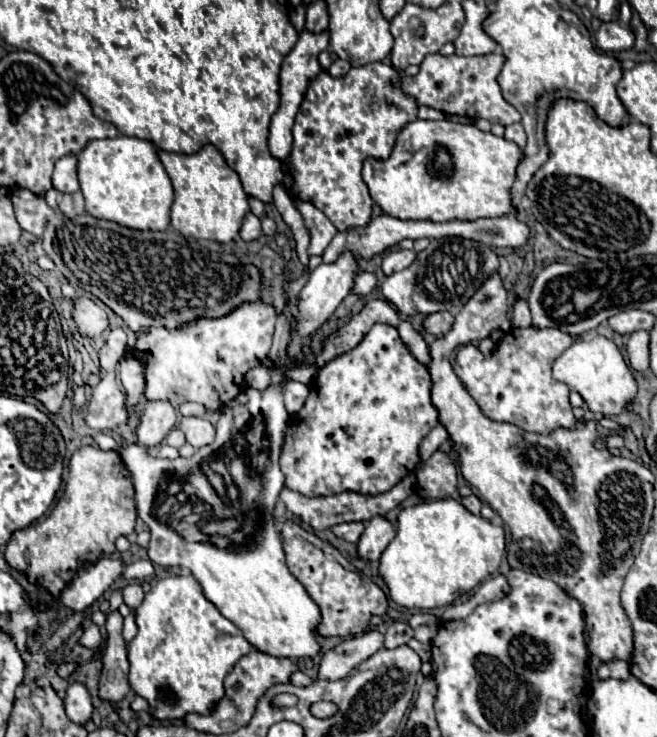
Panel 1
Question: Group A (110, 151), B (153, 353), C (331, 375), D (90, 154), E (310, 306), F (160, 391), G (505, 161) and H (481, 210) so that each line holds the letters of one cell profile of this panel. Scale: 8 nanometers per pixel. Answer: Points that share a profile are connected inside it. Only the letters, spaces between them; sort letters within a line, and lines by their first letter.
A D
B F
C
E
G H

